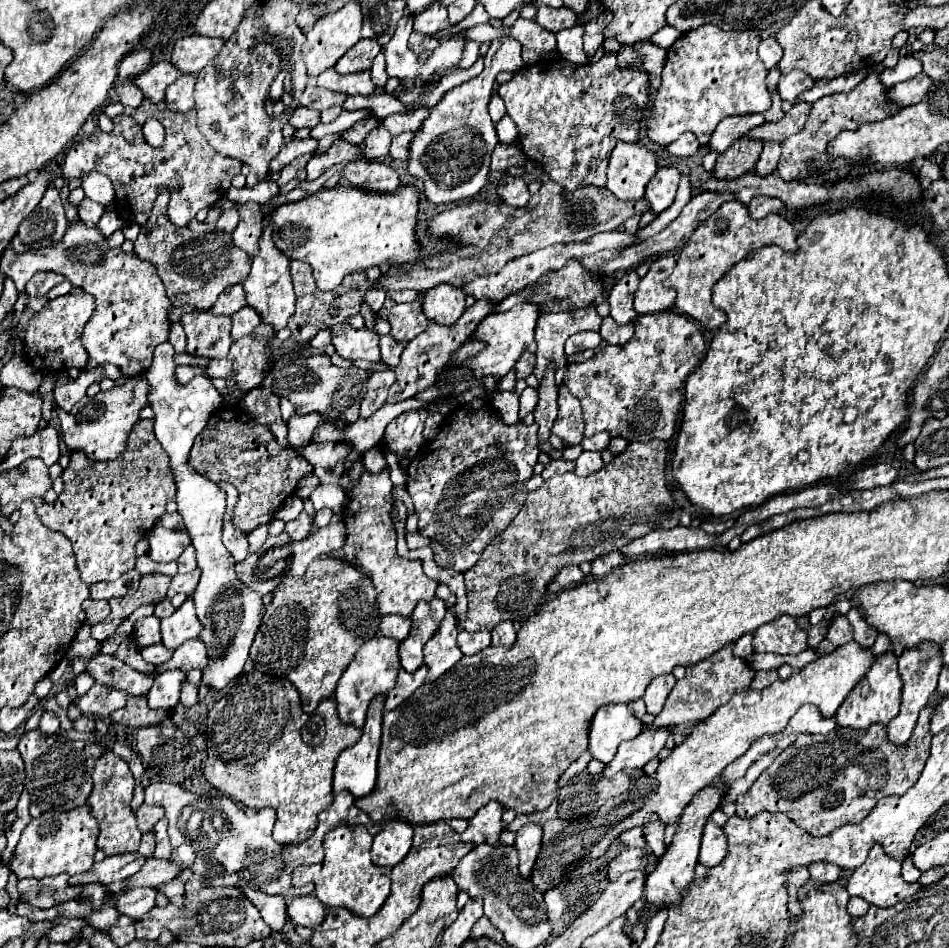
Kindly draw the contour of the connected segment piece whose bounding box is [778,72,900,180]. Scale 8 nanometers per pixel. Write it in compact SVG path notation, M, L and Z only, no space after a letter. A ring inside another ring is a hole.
M872 72L854 90L830 94L814 102L804 130L782 142L782 156L778 162L780 178L782 180L808 180L808 172L804 172L804 164L808 164L808 160L820 160L820 156L828 152L828 140L836 138L842 130L854 132L860 124L884 120L884 116L892 116L892 112L898 112L900 108L892 108L892 104L888 104L888 96L884 96L884 88L886 86L878 80L878 74Z

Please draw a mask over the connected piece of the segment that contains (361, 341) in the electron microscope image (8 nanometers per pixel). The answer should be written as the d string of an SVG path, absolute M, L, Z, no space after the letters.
M350 324L332 326L332 344L336 352L346 360L380 362L380 336L368 328L354 328Z

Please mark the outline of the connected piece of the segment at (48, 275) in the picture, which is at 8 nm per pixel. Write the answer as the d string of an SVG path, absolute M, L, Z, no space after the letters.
M38 272L36 276L32 276L26 284L26 294L30 298L42 298L46 296L56 284L60 284L64 280L64 276L56 274L56 272Z

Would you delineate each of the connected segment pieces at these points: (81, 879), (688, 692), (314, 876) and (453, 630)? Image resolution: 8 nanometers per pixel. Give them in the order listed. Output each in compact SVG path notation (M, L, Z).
M139 852L106 856L102 862L94 864L88 872L70 876L68 884L80 886L100 882L110 888L110 896L120 896L124 894L124 880L128 880L128 876L134 876L145 862L146 859Z
M732 644L720 648L720 652L714 652L712 656L686 668L684 678L676 682L676 686L668 694L662 712L656 716L654 728L684 726L708 718L712 712L716 712L716 708L728 704L728 700L732 700L734 694L746 692L750 688L752 678L754 678L754 670L742 658L736 658L732 654Z
M338 826L332 828L324 836L324 852L326 858L320 864L312 866L298 866L292 876L294 886L304 886L312 882L316 886L314 896L326 906L326 908L348 908L356 916L370 918L376 914L386 898L390 896L390 868L378 868L370 860L370 846L372 846L372 834L364 826Z
M448 610L438 632L424 646L424 664L428 666L428 676L426 676L428 682L440 678L462 658L462 652L456 646L456 636L458 636L456 618L452 610Z

